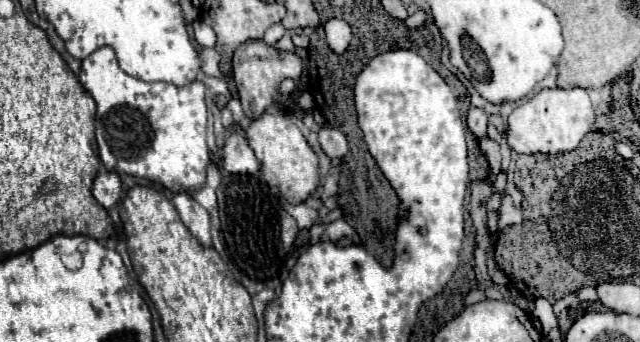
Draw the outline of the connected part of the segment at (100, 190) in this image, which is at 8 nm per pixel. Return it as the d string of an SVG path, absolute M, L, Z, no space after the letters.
M101 170L93 182L93 196L95 200L103 206L103 208L113 208L121 196L123 196L123 188L121 188L121 178L117 172L107 172Z

